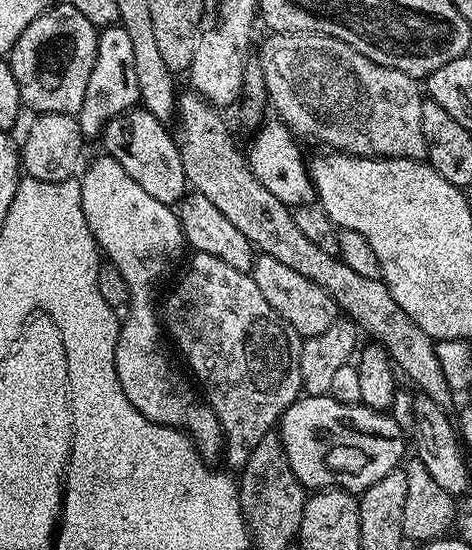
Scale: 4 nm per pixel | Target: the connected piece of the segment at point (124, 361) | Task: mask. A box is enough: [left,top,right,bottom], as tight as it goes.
[79,153,224,461]

